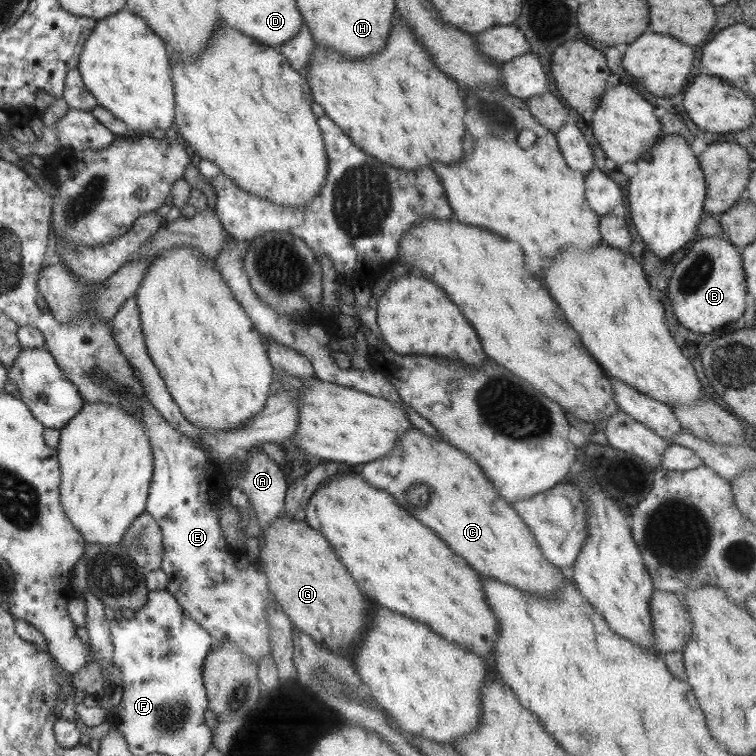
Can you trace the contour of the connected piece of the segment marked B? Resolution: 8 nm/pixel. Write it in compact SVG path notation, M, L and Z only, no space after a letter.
M698 237L684 250L685 258L669 278L669 300L675 318L687 330L709 334L715 328L734 322L745 310L745 275L740 252L724 237Z

